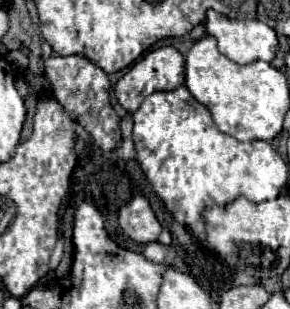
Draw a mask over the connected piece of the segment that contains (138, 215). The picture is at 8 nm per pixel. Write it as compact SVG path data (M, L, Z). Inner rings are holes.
M142 195L134 197L130 203L126 203L120 209L118 223L120 223L122 233L138 243L158 241L158 235L162 233L162 227L158 223L150 203Z

